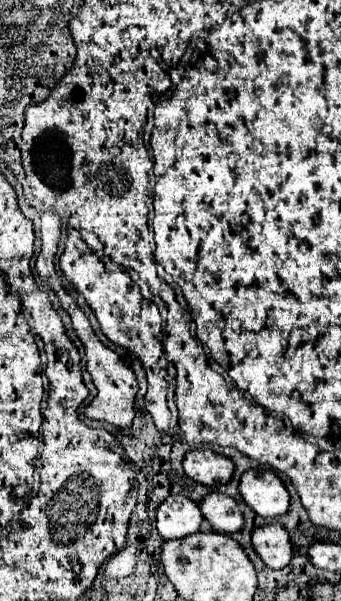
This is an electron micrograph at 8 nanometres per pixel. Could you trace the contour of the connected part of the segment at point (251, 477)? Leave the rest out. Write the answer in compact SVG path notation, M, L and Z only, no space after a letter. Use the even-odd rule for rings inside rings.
M248 470L242 474L238 492L244 502L262 518L276 518L286 514L290 494L282 480L270 470Z

